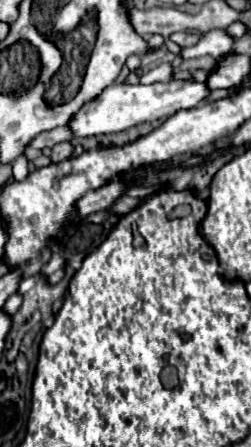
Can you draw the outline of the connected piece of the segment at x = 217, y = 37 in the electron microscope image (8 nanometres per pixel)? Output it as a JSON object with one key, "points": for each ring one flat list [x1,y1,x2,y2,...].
{"points":[[208,31,202,41,194,47,186,47,182,49,182,59,192,59,192,57,202,57,202,55,212,55,214,59,220,59,224,55,228,55,232,51,234,39,230,35,226,35,226,31]]}

